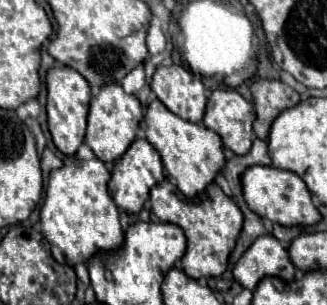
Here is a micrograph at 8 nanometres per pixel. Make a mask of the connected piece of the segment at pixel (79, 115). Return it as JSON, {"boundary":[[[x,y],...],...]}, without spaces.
{"boundary":[[[52,67],[46,73],[46,89],[48,89],[46,113],[48,113],[48,129],[52,135],[52,141],[64,155],[74,155],[76,149],[82,145],[84,133],[86,133],[88,105],[92,99],[90,85],[72,67]]]}

